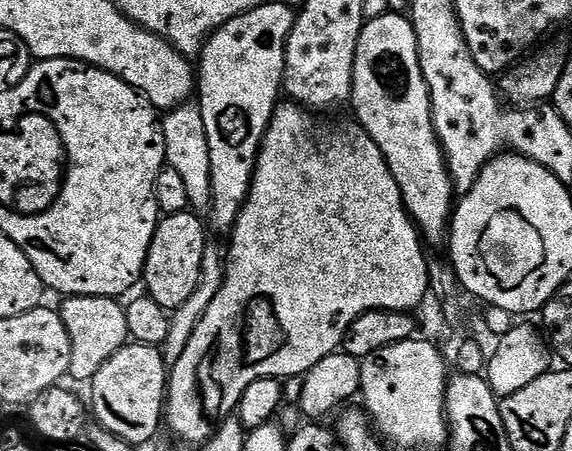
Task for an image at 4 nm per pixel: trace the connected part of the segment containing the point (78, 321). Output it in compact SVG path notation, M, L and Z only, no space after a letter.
M64 297L61 302L58 312L70 335L68 377L84 383L91 382L102 363L129 344L124 305L115 297Z

